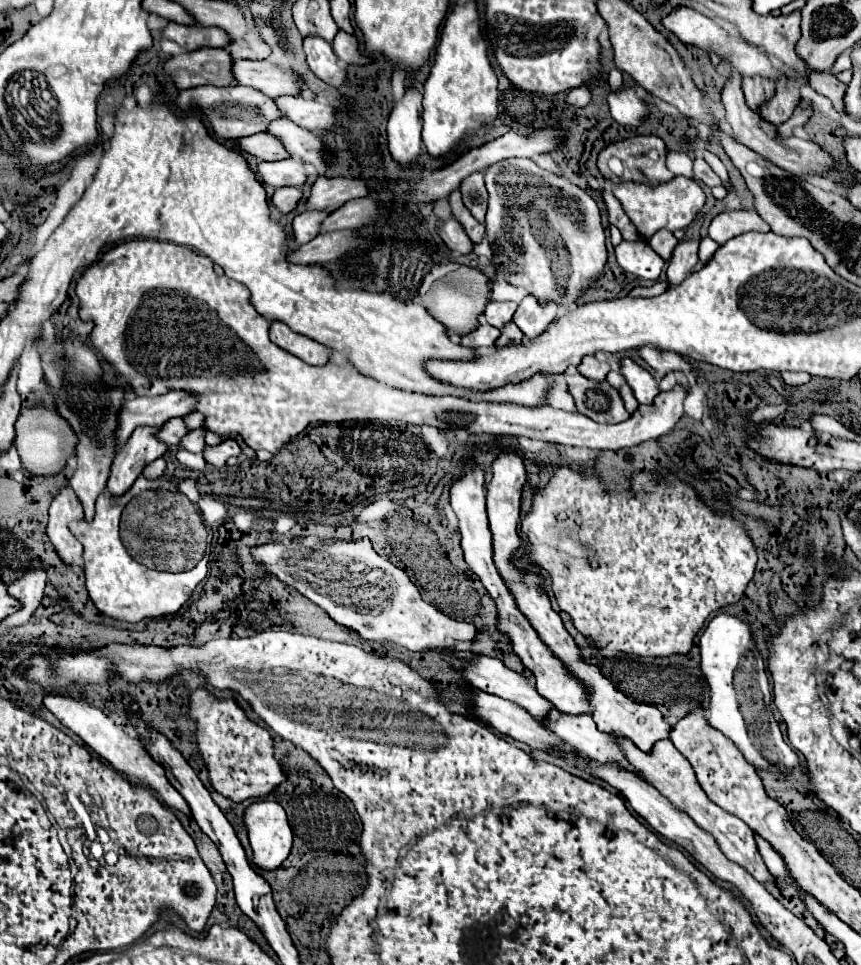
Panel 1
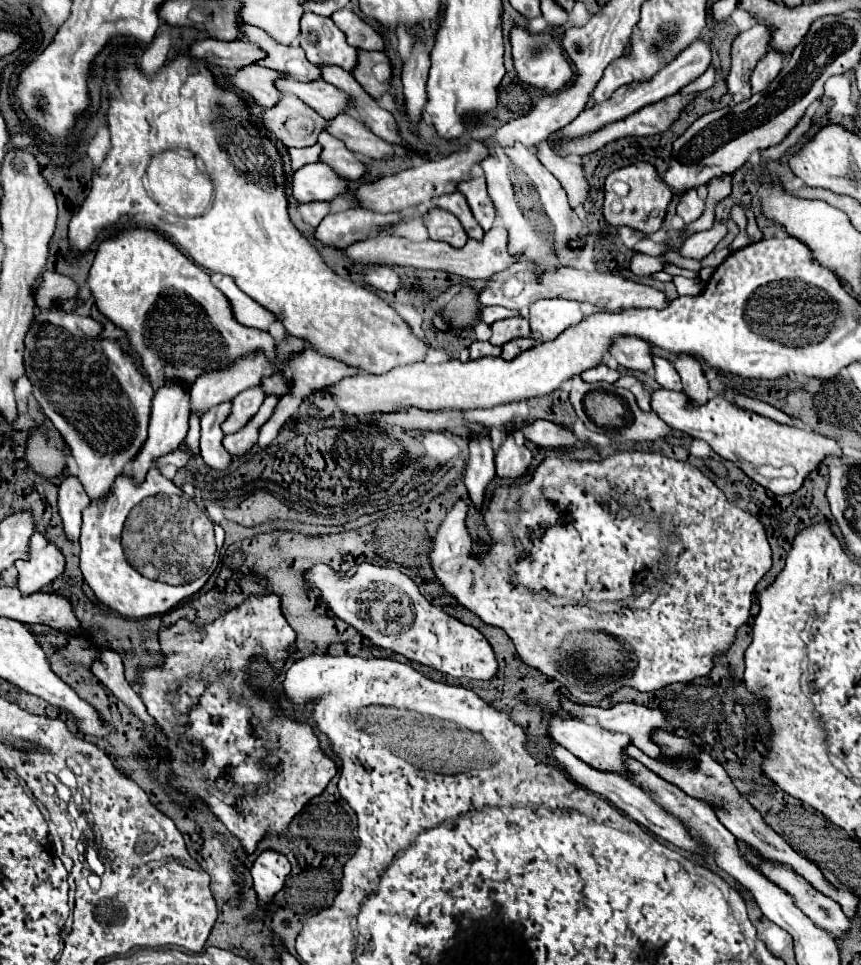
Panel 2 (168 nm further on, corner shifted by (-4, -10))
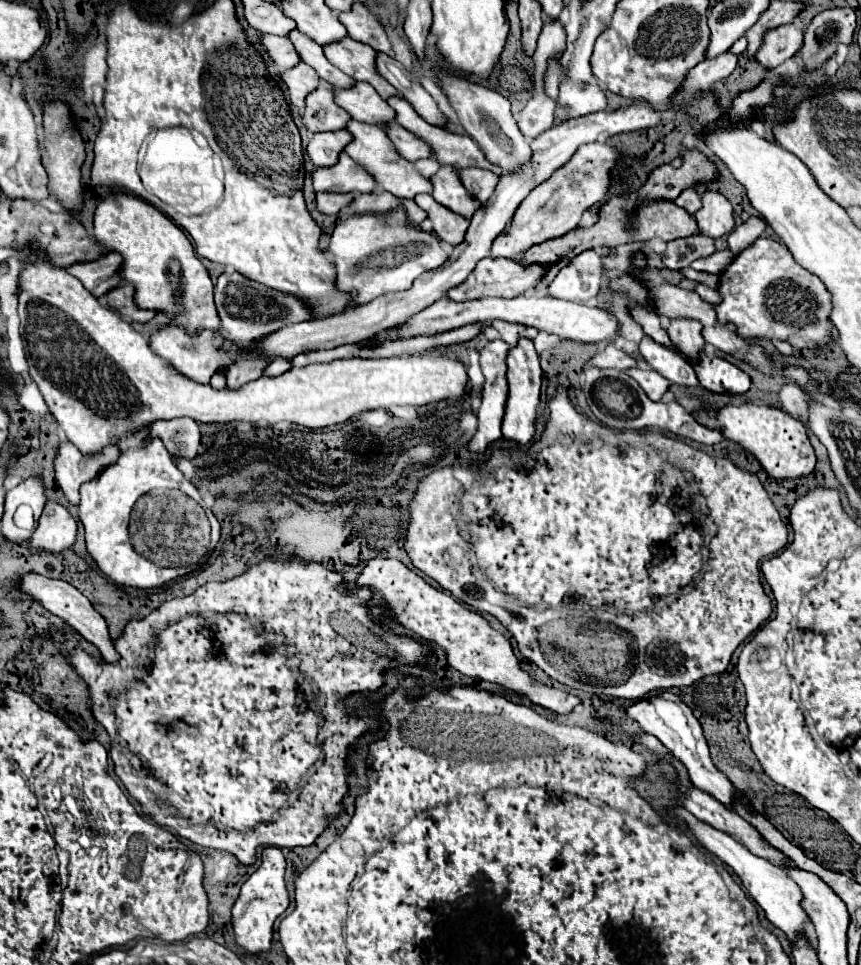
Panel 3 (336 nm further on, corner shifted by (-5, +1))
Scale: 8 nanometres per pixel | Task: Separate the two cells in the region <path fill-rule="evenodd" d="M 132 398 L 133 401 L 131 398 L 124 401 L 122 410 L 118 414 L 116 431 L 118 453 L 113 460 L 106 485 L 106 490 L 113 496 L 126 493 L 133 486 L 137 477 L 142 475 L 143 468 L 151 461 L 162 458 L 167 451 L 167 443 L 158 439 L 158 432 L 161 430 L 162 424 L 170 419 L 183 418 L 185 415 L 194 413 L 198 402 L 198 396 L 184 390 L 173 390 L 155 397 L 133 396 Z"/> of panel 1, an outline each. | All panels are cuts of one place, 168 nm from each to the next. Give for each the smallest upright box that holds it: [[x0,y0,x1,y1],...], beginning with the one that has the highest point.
[[116,390,198,448],[106,426,168,494]]

